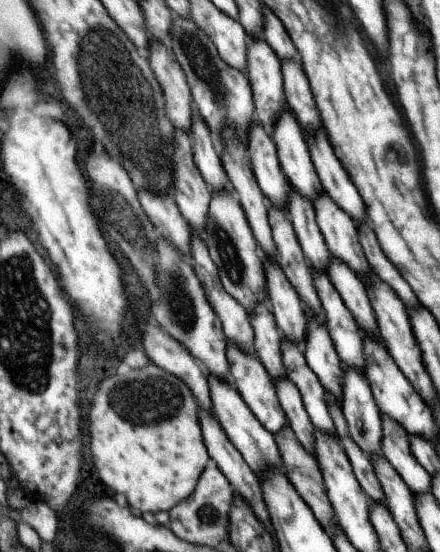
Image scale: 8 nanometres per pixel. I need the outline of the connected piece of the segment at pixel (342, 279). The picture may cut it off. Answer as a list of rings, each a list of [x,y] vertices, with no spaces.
[[[333,256],[327,263],[326,274],[330,282],[333,283],[339,297],[342,297],[343,305],[346,305],[347,311],[349,311],[351,317],[354,317],[355,325],[362,337],[371,337],[379,345],[385,347],[385,343],[379,335],[377,321],[375,321],[375,315],[362,281],[349,271],[349,267],[345,263],[341,263],[339,259],[335,259]]]

